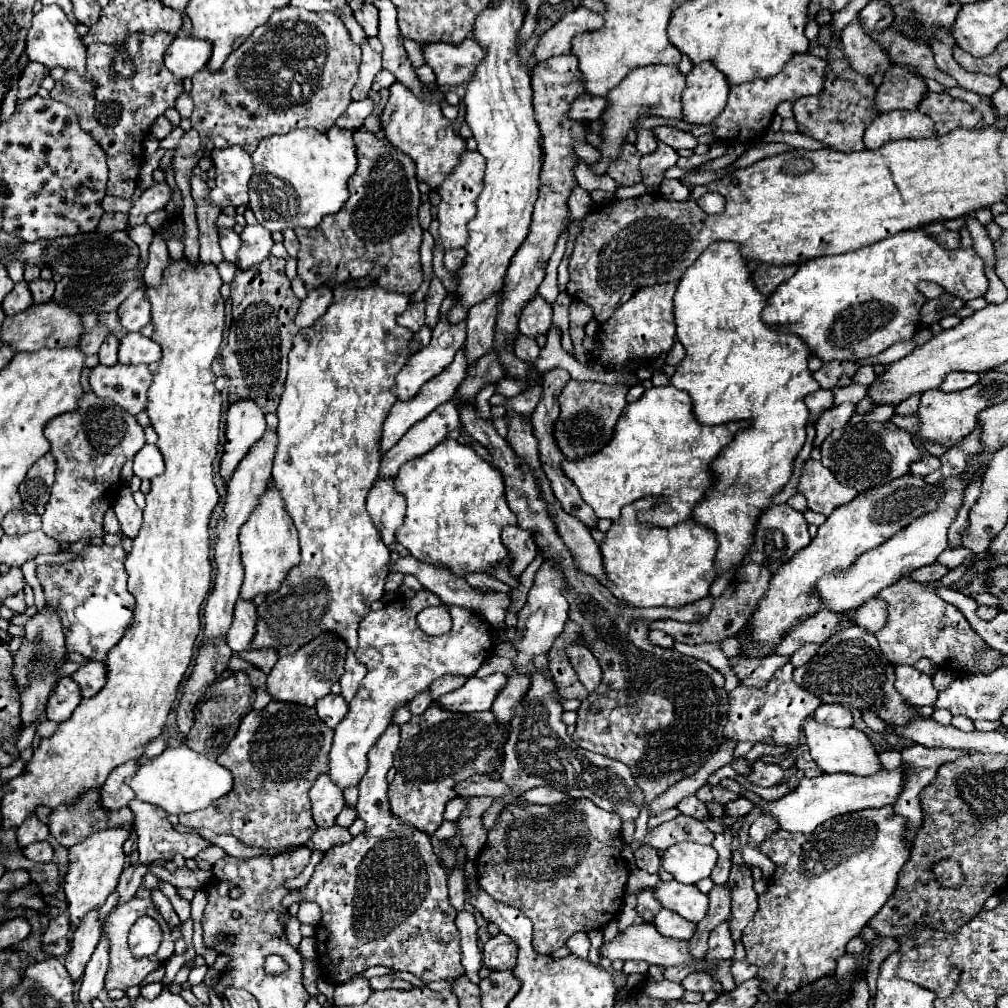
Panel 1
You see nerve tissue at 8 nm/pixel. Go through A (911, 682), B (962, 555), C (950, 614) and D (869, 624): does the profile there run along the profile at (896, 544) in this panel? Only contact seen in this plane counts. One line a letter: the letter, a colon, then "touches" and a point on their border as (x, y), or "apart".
A: apart
B: touches (941, 553)
C: touches (892, 584)
D: touches (865, 601)

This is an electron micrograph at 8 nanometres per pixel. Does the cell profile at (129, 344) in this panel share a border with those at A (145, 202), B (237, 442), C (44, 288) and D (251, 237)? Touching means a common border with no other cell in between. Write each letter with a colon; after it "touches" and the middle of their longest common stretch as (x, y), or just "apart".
A: apart
B: apart
C: apart
D: apart

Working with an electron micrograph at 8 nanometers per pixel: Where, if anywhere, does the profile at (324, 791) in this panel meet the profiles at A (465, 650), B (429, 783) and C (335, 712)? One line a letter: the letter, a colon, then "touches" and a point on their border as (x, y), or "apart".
A: touches (334, 781)
B: apart
C: apart

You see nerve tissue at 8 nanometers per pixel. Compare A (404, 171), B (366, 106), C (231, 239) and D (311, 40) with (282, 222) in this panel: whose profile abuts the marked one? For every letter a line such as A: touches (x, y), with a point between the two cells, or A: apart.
A: touches (346, 185)
B: touches (343, 128)
C: apart
D: touches (292, 130)

